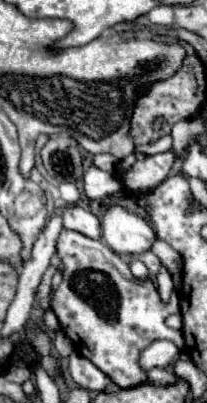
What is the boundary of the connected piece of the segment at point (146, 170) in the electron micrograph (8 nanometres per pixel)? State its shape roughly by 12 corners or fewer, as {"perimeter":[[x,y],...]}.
{"perimeter":[[176,154],[148,156],[122,174],[130,192],[166,180]]}

